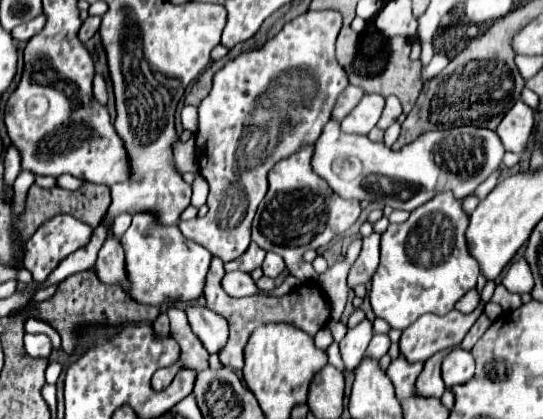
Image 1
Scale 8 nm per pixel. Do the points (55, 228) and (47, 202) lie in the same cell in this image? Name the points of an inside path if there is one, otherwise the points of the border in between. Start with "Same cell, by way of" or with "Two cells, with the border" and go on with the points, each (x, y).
Two cells, with the border (22, 256), (25, 242), (36, 232), (40, 225), (43, 225), (47, 220), (53, 219), (55, 216), (71, 215), (93, 228)

